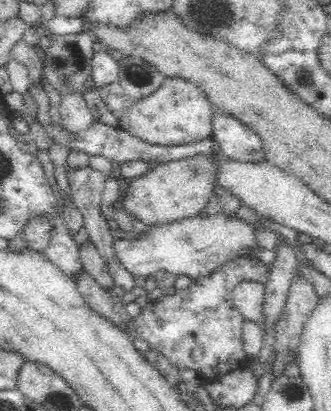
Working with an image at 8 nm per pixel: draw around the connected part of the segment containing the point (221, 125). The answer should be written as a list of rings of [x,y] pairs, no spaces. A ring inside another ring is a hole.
[[[218,111],[213,120],[212,139],[231,161],[255,165],[267,161],[259,133],[238,120],[225,118]]]

